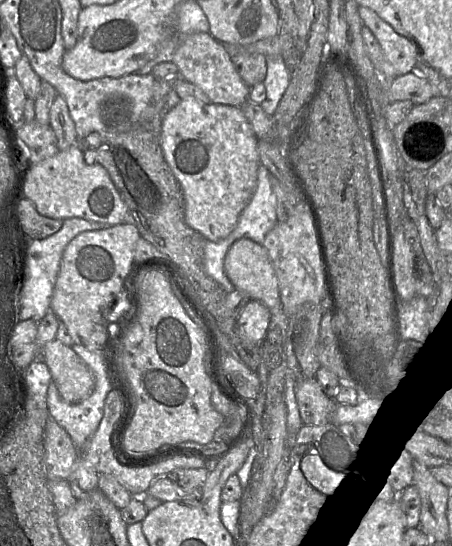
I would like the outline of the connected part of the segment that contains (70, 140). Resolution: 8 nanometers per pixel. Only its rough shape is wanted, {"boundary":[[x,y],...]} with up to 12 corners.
{"boundary":[[58,94],[49,112],[59,150],[77,144],[75,123]]}

